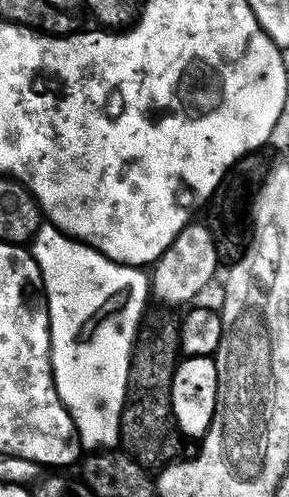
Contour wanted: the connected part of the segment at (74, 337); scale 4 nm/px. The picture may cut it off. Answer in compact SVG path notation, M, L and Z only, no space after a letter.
M52 225L41 226L37 236L31 240L31 250L41 270L49 302L53 376L59 397L75 421L86 452L116 448L121 443L121 418L125 402L129 400L133 348L146 322L145 306L151 303L150 276L142 268L111 261L102 251L88 247L80 239L66 235Z

